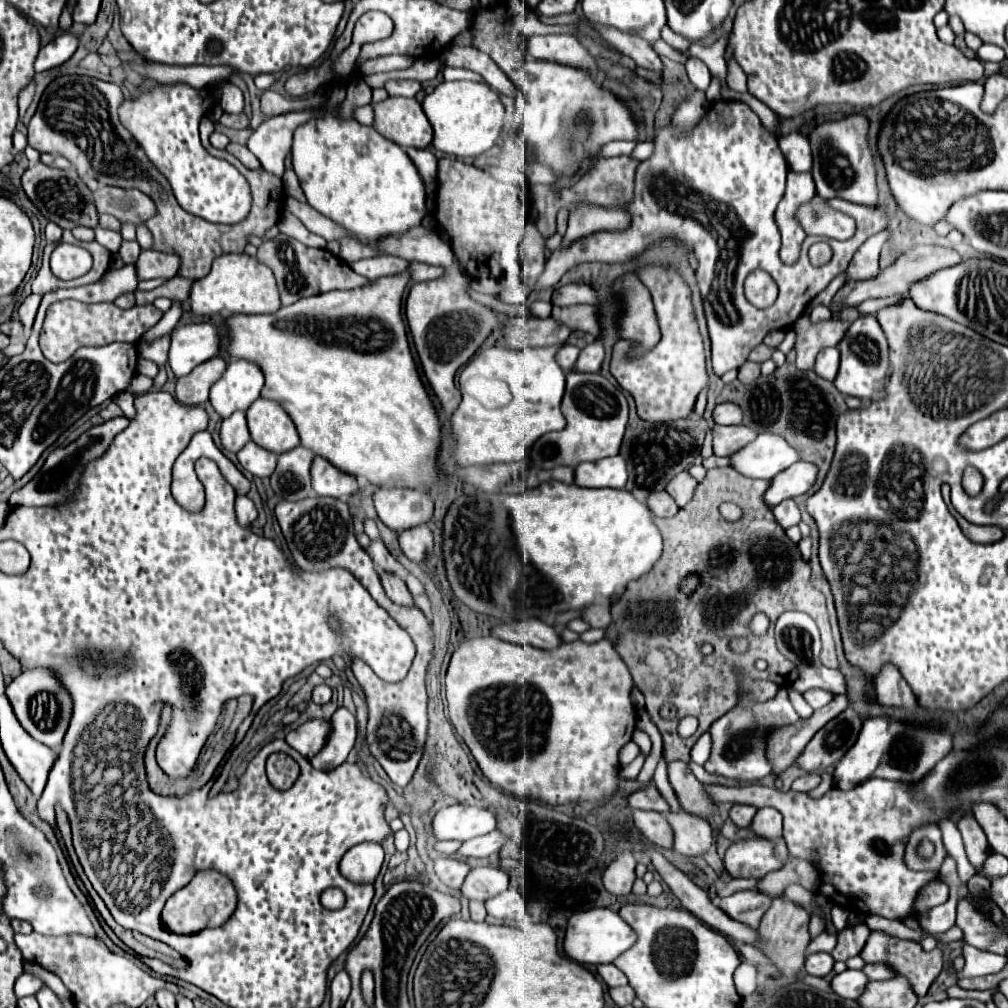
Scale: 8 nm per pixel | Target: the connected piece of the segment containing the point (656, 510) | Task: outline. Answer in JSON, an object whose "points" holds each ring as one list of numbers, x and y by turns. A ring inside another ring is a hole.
{"points":[[653,491,647,497,647,507,651,509,653,515,659,515,659,517,671,517,679,511,679,507,671,499,671,495,667,495,665,491]]}

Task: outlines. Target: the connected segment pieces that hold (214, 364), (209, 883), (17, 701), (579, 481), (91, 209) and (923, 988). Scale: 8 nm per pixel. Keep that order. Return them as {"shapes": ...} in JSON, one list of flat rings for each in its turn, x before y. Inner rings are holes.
{"shapes":[[[213,357,197,365,189,375,177,379,177,401,183,405,201,405,209,399,211,385,225,373,227,363,221,357]],[[203,869,203,871,197,871,195,877,183,889,171,895,171,899,167,899,161,919,169,927,169,931,177,935,191,935,207,927,223,925,233,915,235,907,237,907,237,891,231,879,215,869]],[[35,667,35,669,25,669,21,675,17,675,9,685,7,685,7,697,13,705,13,711,23,725,23,729,43,745,51,749,59,749,63,735,67,733,69,721,71,721,71,695,67,689,59,683,59,677,55,671,45,669,45,667]],[[621,455,599,459,595,463,579,463,579,467,575,467,575,485,579,487,623,489,625,483,627,467]],[[37,163,33,167,29,167,23,177,21,177,21,185,27,193,27,197,35,203,35,207,53,223,57,223,63,229,73,229,77,225,85,225,85,227,97,227,99,225,99,217,95,211,95,203,93,203,93,193,87,189,87,185,79,179,79,175,75,173,75,169,57,169,57,167,49,167,43,163]],[[871,933,863,951,859,953,859,957,865,963,887,963,887,967,895,967,895,973,903,975,911,983,911,989,915,991,915,995,919,995,919,997,925,997,927,989,931,987,931,983,935,981,935,977,943,969,943,959,941,959,939,949,933,949,931,953,925,953,921,949,921,945,915,943,915,941,893,939,893,937,887,937,883,933]]]}

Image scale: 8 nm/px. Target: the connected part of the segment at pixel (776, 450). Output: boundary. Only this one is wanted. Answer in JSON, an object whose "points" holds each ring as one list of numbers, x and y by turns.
{"points":[[759,433,743,449,729,455,731,467,745,477,773,479,779,471,799,461,797,451,779,435]]}

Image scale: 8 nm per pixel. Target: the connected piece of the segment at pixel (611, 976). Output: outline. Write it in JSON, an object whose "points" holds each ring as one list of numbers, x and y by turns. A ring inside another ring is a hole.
{"points":[[597,965,597,973,599,977,609,985,609,987,617,987,617,985,627,985,627,977,623,971,619,971,615,965]]}

